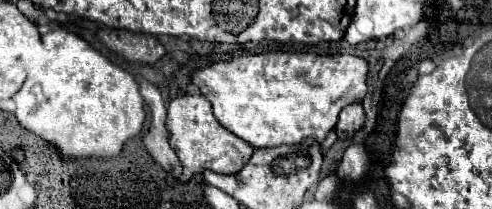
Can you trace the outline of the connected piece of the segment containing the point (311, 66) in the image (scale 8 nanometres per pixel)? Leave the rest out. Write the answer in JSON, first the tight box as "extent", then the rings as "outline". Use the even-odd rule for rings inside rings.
{"extent":[193,51,369,149],"outline":[[[273,51],[255,57],[241,57],[209,65],[193,73],[193,83],[201,89],[201,95],[211,101],[213,115],[225,129],[229,129],[255,149],[261,149],[261,147],[279,147],[283,143],[287,145],[305,143],[309,137],[313,137],[317,143],[325,141],[325,137],[335,129],[341,109],[351,103],[363,103],[367,95],[367,77],[369,77],[369,63],[363,57]]]}

